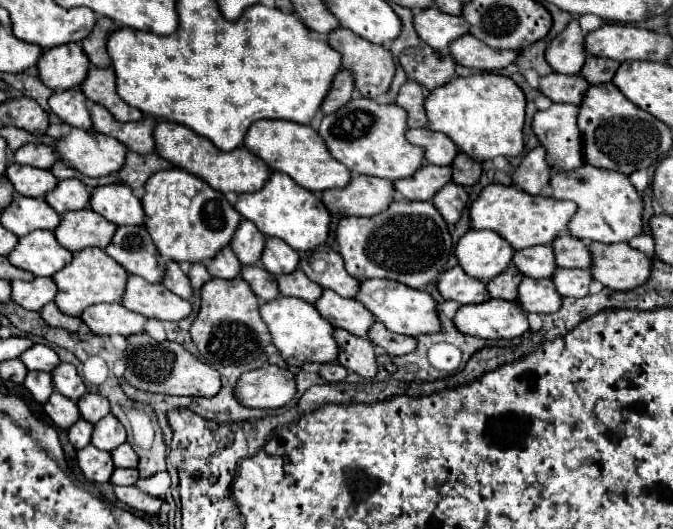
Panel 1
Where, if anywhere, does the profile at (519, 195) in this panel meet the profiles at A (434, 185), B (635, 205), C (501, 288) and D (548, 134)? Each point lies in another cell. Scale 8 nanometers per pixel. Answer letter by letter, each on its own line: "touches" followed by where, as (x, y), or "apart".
A: apart
B: touches (568, 200)
C: apart
D: apart

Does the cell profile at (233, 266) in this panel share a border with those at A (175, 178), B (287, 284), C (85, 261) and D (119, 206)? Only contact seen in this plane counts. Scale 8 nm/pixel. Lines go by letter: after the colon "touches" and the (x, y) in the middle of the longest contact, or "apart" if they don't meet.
A: touches (217, 253)
B: apart
C: apart
D: apart

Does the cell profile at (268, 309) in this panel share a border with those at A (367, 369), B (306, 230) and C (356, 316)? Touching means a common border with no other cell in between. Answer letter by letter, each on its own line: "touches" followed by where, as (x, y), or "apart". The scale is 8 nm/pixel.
A: touches (336, 344)
B: apart
C: touches (323, 316)

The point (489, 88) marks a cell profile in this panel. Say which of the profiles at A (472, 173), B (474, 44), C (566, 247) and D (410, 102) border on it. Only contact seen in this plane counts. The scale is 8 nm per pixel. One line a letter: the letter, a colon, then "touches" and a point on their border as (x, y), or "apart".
A: touches (473, 158)
B: touches (486, 70)
C: apart
D: touches (424, 109)

